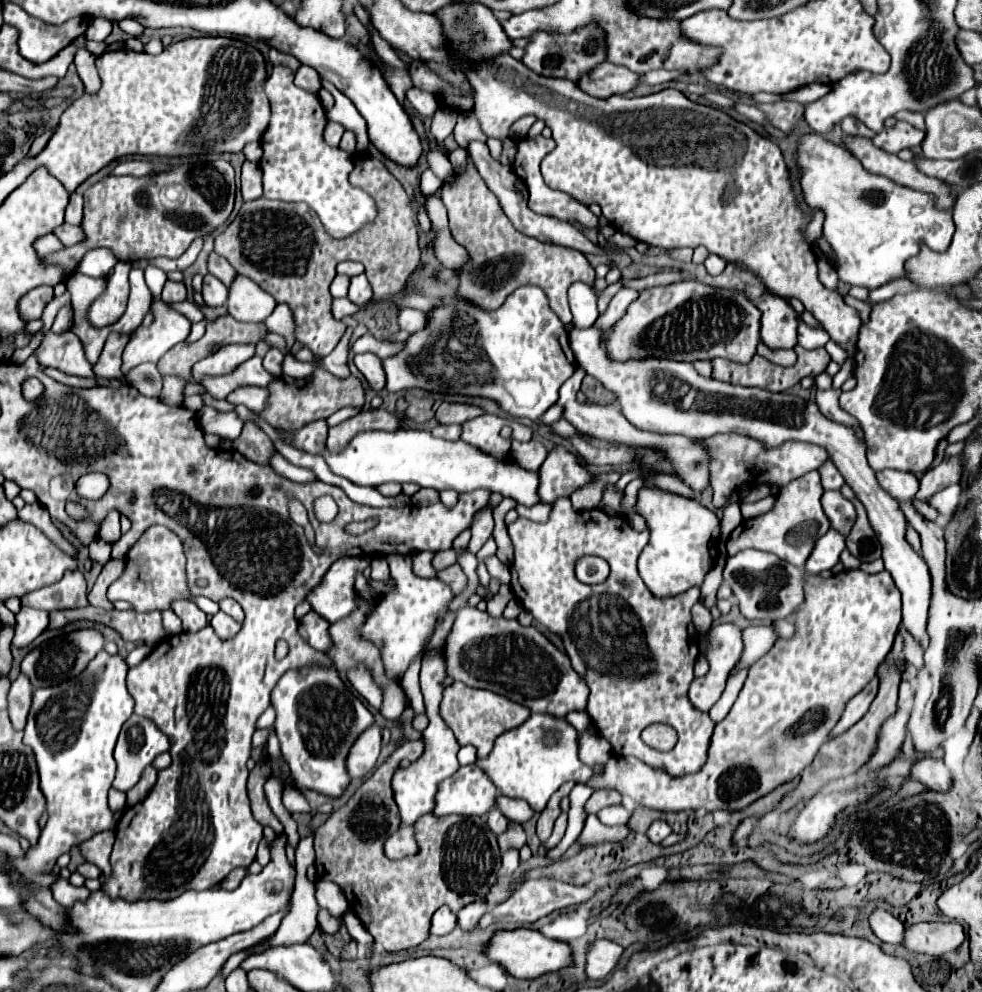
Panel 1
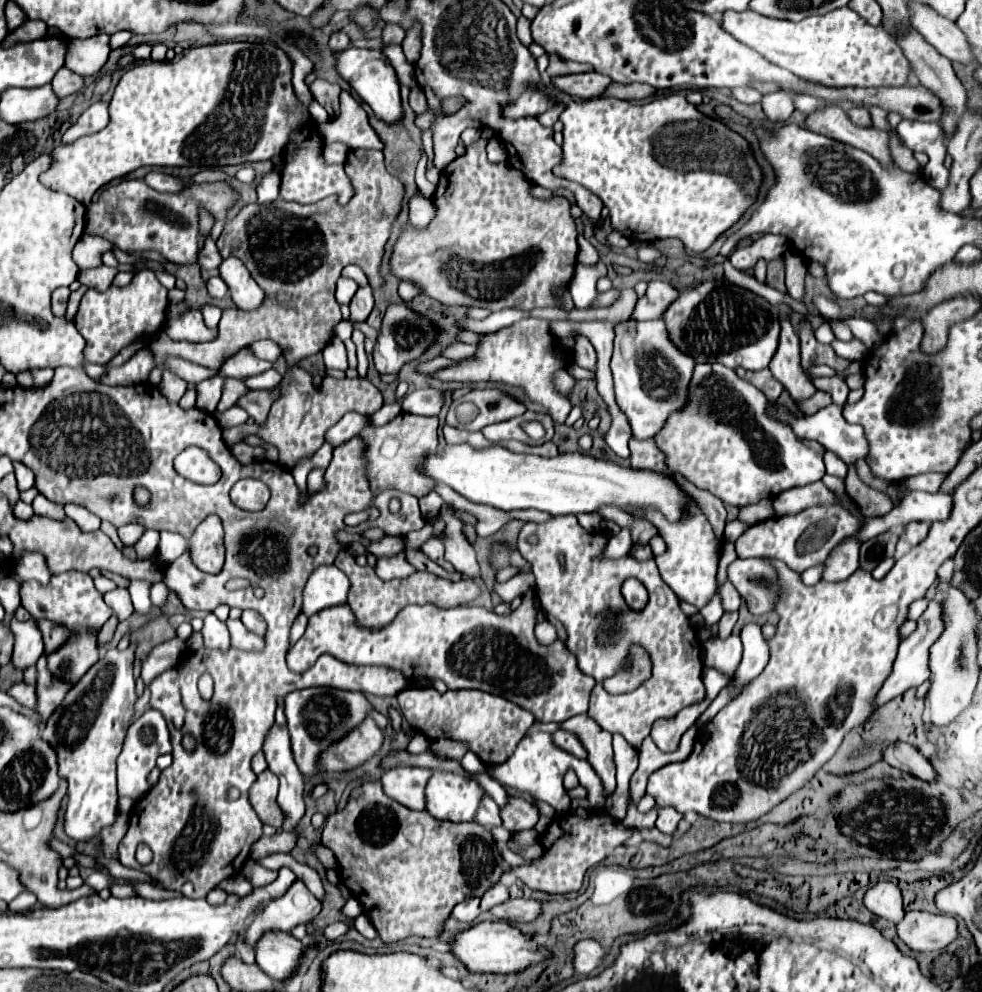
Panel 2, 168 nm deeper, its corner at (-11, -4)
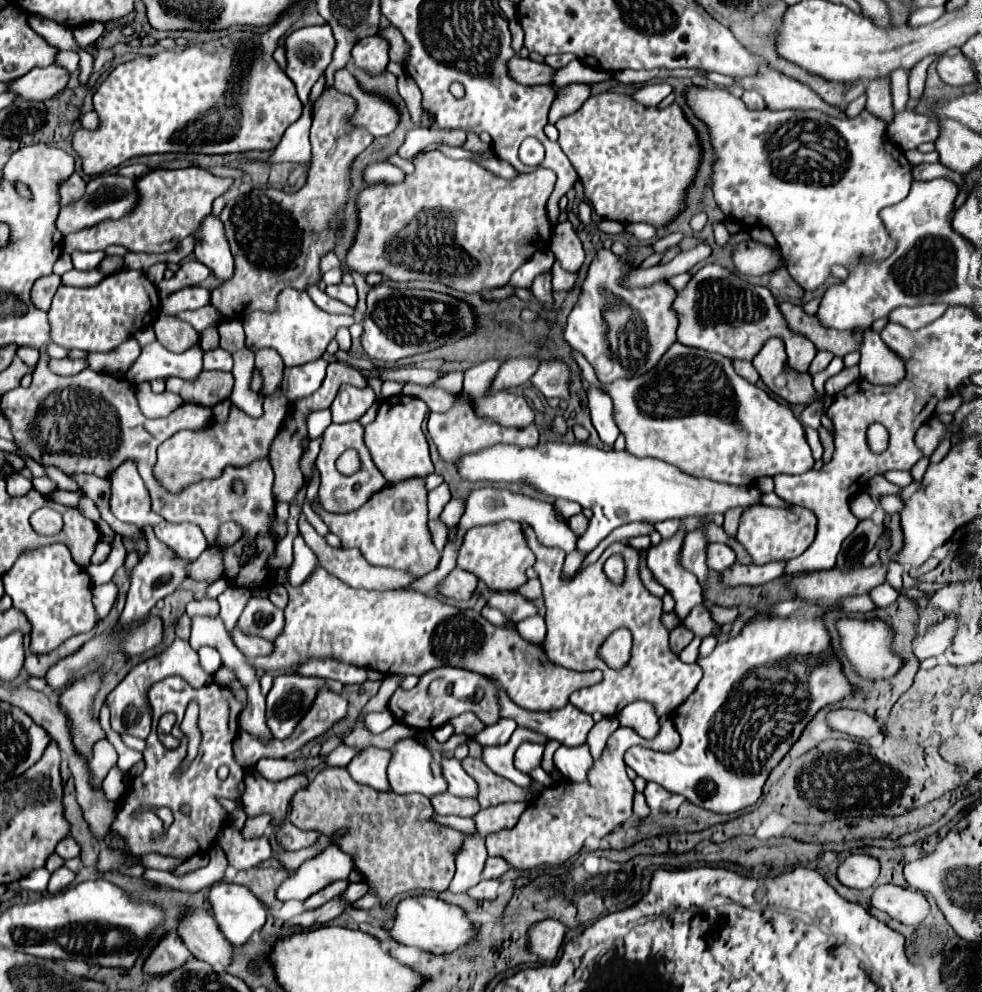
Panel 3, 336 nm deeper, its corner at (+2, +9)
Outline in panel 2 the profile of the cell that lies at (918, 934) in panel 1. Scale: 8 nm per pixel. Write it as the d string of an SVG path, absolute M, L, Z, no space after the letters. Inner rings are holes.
M906 911L898 923L898 937L914 951L942 951L958 937L956 919L928 911Z

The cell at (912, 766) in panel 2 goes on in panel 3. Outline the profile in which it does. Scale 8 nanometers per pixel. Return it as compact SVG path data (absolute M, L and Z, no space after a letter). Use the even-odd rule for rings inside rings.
M835 710L827 716L827 720L833 726L833 730L859 740L869 740L881 732L877 720L859 710Z

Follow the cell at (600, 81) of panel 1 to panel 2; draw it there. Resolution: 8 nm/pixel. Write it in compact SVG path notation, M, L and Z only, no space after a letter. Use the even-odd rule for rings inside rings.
M580 73L580 75L566 75L566 77L552 77L550 83L570 95L570 97L578 97L578 99L592 99L592 97L600 97L604 93L604 89L612 83L608 77L602 77L600 73Z

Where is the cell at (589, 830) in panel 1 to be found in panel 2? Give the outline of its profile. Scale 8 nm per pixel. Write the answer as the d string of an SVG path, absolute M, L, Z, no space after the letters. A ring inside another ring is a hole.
M656 807L652 811L648 811L648 813L640 813L636 809L628 809L628 815L626 815L626 819L622 823L623 825L628 825L628 827L634 827L638 831L642 831L646 827L652 827L654 821L656 821Z

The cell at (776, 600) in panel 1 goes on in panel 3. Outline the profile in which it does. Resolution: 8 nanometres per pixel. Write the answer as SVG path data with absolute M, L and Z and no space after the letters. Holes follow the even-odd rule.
M709 544L707 548L707 564L711 570L717 570L717 572L725 572L733 566L735 560L735 552L725 546L725 544Z

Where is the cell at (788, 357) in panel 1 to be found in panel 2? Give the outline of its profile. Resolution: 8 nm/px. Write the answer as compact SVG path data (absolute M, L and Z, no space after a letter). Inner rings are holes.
M834 375L834 377L828 377L828 379L818 377L818 379L812 379L812 383L814 383L816 389L830 393L830 397L832 397L832 401L836 405L844 405L846 403L846 395L848 395L850 389L848 389L846 381L840 375Z

